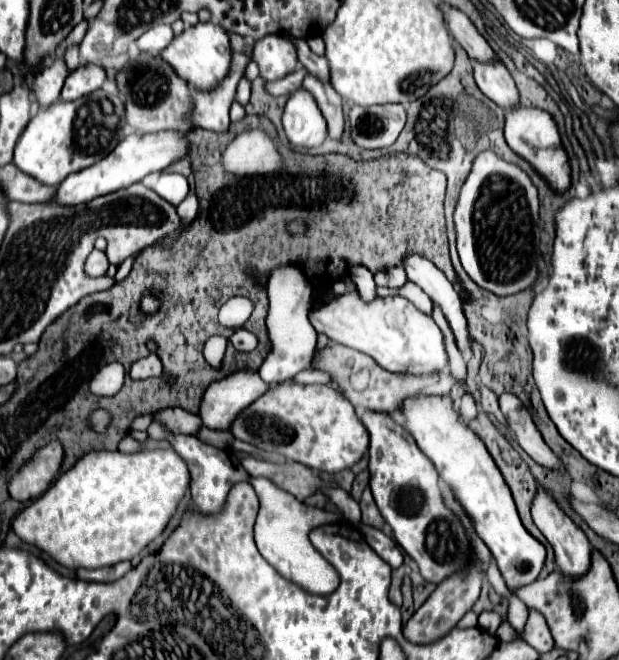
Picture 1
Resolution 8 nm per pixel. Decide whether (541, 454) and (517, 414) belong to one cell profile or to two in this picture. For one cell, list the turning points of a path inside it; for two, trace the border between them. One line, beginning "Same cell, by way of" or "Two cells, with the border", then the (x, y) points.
Same cell, by way of (529, 432)

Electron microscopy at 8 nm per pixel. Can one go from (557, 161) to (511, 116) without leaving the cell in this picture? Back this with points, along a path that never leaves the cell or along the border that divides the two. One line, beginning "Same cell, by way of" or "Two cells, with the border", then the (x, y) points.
Same cell, by way of (537, 162), (519, 145)

